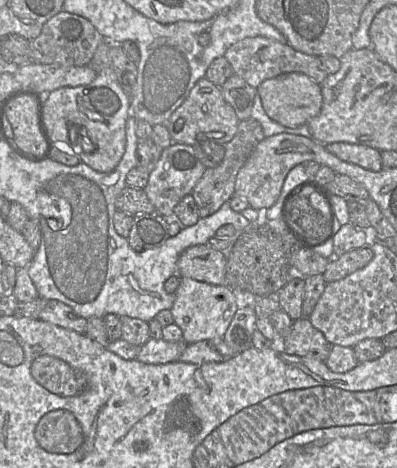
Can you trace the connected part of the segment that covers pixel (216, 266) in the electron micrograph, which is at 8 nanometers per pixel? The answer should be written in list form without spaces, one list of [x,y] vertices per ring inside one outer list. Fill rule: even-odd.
[[[209,244],[187,248],[178,258],[177,274],[212,285],[226,285],[226,257]]]

